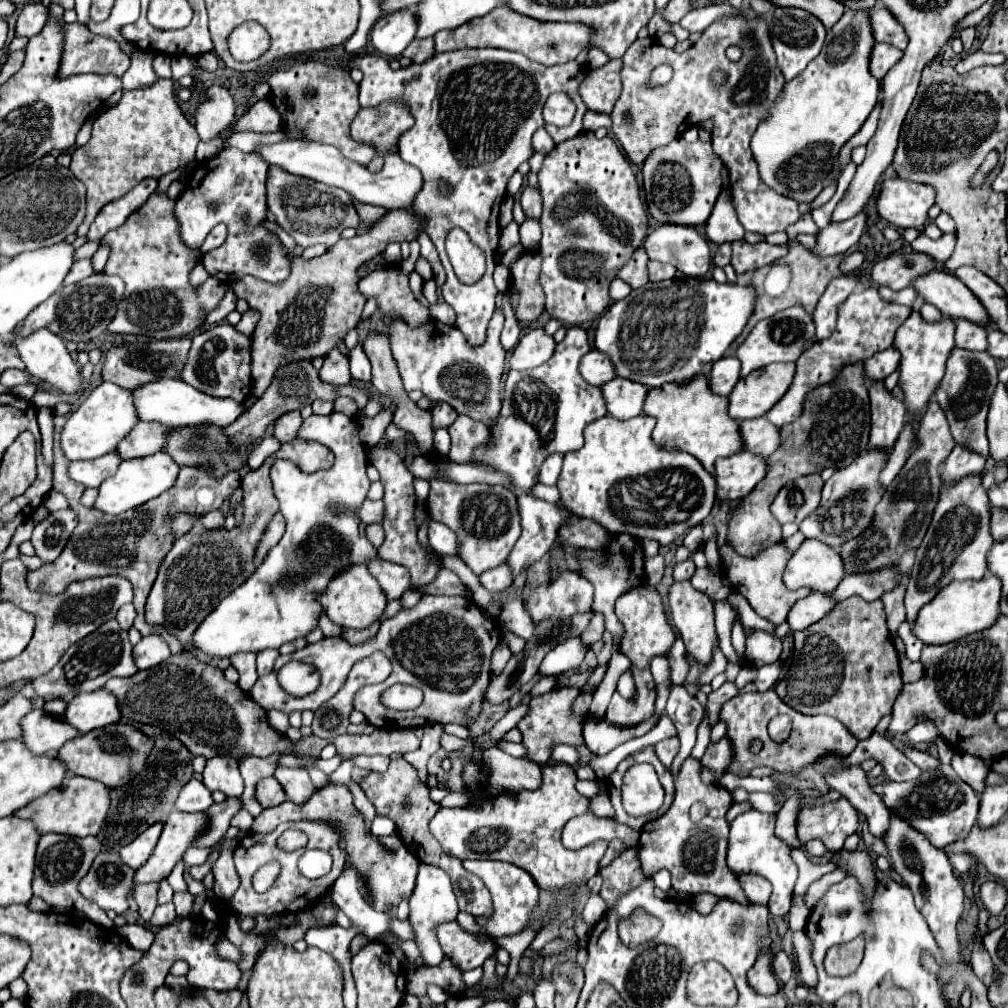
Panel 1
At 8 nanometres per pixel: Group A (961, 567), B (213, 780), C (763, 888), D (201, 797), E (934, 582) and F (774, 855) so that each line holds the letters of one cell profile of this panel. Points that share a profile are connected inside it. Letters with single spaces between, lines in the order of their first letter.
A E
B
C
D
F

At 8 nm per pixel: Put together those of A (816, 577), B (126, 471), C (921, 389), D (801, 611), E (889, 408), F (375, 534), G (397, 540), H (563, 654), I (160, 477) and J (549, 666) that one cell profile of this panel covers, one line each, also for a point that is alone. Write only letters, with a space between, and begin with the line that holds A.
A
B I
C
D
E
F
G
H J

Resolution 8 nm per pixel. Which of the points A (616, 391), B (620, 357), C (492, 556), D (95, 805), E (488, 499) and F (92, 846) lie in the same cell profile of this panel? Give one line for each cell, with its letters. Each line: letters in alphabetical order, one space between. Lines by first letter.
A
B
C E
D
F

